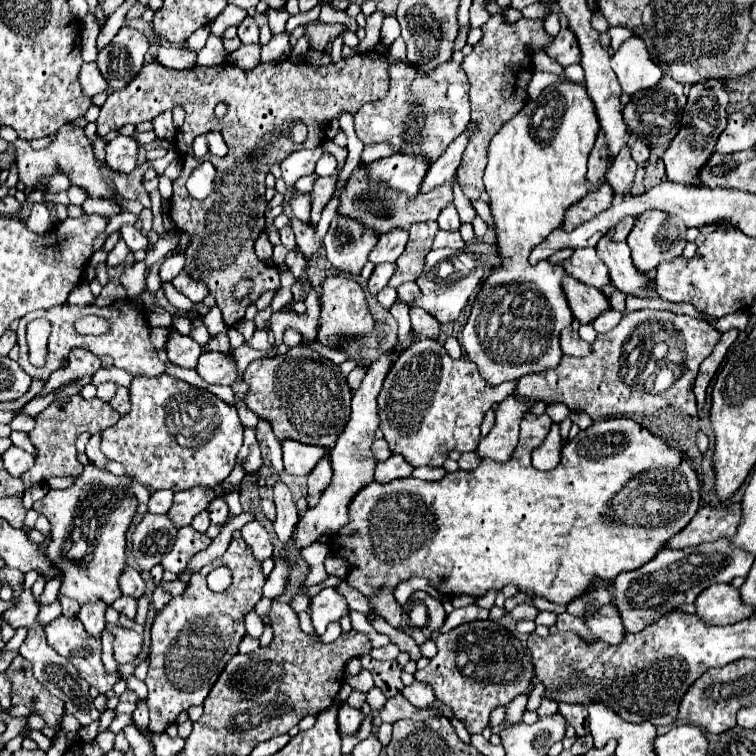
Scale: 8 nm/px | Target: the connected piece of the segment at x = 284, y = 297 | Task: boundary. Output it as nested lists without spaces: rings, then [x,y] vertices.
[[[280,288],[278,292],[276,292],[276,296],[274,296],[274,300],[270,302],[270,308],[272,310],[282,310],[284,306],[288,306],[292,302],[292,290],[290,288]]]

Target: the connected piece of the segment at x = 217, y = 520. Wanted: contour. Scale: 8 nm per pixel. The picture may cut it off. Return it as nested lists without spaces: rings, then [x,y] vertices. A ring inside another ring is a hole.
[[[214,500],[210,502],[210,508],[208,508],[208,514],[210,514],[210,522],[212,524],[218,524],[222,526],[226,522],[226,516],[228,516],[228,506],[224,500]]]

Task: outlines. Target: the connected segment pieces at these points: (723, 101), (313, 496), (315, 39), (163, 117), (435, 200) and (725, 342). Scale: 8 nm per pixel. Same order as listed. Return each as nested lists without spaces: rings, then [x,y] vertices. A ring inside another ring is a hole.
[[[702,80],[702,84],[690,86],[686,112],[682,116],[682,128],[664,152],[664,164],[670,182],[678,182],[686,186],[698,182],[696,180],[698,170],[706,164],[708,156],[714,152],[718,134],[722,132],[722,128],[726,128],[726,106],[728,106],[726,80]]]
[[[326,454],[314,466],[314,470],[308,474],[308,502],[310,502],[310,506],[318,504],[320,492],[324,488],[328,488],[328,484],[330,484],[330,454]]]
[[[320,20],[306,24],[306,32],[304,32],[304,36],[310,40],[310,48],[312,50],[320,50],[320,52],[324,52],[326,44],[330,40],[334,40],[336,36],[340,36],[340,34],[342,34],[342,26],[338,26],[338,24],[334,24],[334,26],[332,24],[324,24]]]
[[[162,112],[158,114],[154,120],[154,132],[160,136],[160,138],[174,138],[176,136],[176,128],[172,124],[172,112]]]
[[[358,168],[352,172],[352,176],[346,184],[346,190],[340,198],[338,212],[348,214],[350,218],[356,218],[362,224],[366,224],[368,228],[374,228],[378,234],[382,234],[382,232],[388,232],[392,228],[408,228],[412,222],[436,220],[438,214],[442,212],[442,208],[452,204],[452,200],[454,200],[452,186],[438,186],[436,190],[430,190],[428,194],[418,194],[414,198],[408,198],[408,196],[396,194],[386,184],[380,184],[380,182],[366,178],[364,170]]]
[[[728,330],[722,334],[722,340],[716,344],[714,352],[700,364],[700,372],[696,376],[696,382],[694,382],[694,396],[696,396],[696,402],[698,402],[698,410],[702,410],[704,406],[704,396],[706,396],[706,388],[712,380],[712,376],[716,374],[716,370],[720,368],[728,348],[732,346],[732,342],[738,338],[738,330]]]

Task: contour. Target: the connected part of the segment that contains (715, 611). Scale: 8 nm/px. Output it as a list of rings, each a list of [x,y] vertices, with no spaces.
[[[714,584],[706,588],[706,592],[702,592],[694,604],[696,616],[700,616],[710,626],[734,624],[754,612],[752,606],[746,608],[746,604],[742,604],[738,588],[730,584]]]

